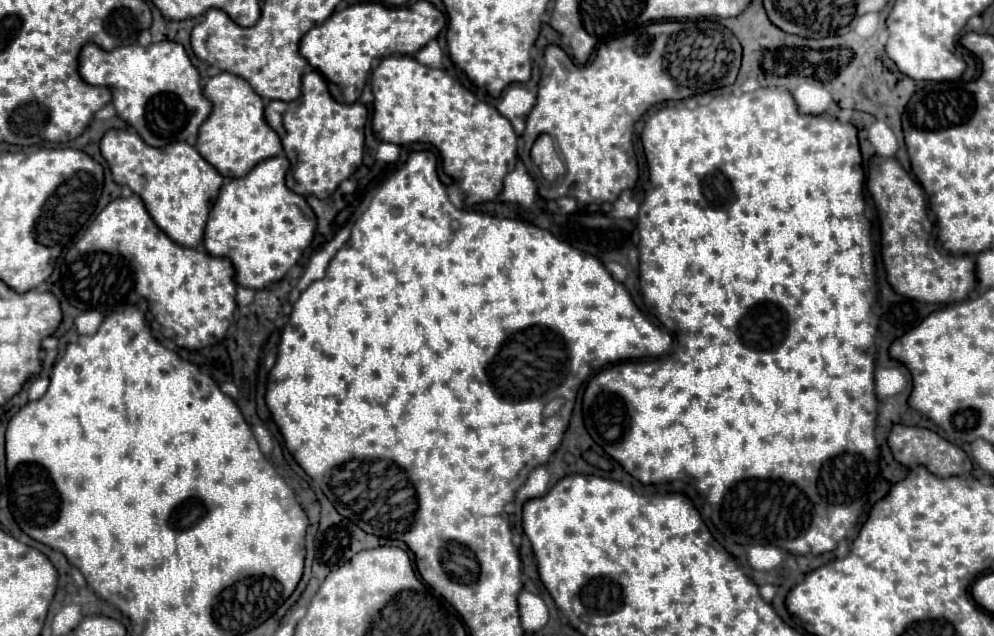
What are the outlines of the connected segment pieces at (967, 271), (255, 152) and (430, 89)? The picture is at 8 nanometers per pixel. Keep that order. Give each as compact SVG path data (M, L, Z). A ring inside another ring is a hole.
M872 158L868 190L876 202L882 220L882 258L892 288L912 300L928 304L956 304L968 298L978 286L976 260L972 256L940 254L928 246L932 222L926 216L924 190L892 158Z
M222 72L206 82L204 96L210 98L214 110L200 128L196 148L202 158L206 158L222 176L246 176L258 162L278 156L282 152L280 136L268 126L264 118L264 100L250 88L244 78Z
M390 56L384 58L372 72L370 86L374 92L374 114L372 130L378 140L392 144L432 144L438 148L444 160L444 172L454 180L458 190L464 194L466 204L474 206L480 202L494 200L502 192L502 180L508 174L508 168L514 168L516 162L516 132L508 118L504 118L494 106L488 106L456 82L450 74L440 68L428 68L412 56Z

